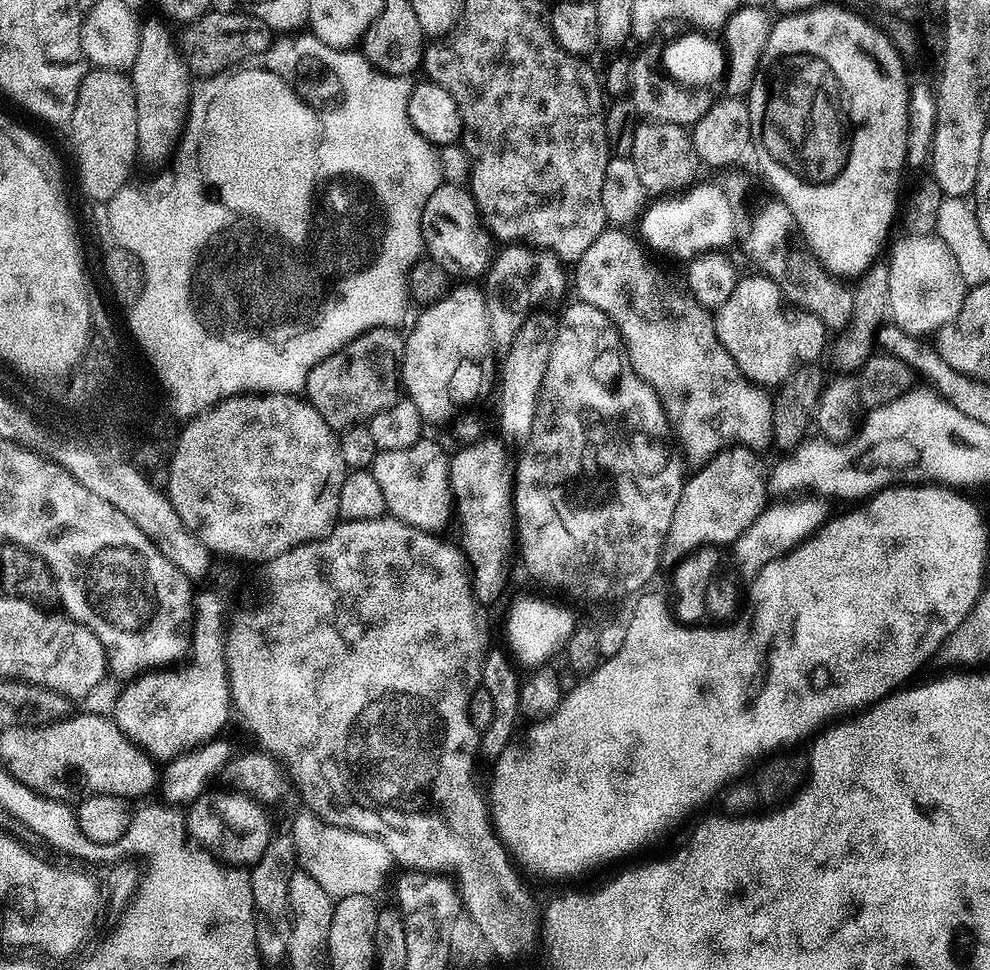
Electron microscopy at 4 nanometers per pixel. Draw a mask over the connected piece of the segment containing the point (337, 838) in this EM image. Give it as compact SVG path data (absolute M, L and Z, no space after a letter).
M302 808L295 816L290 835L301 871L312 876L334 900L350 894L375 895L394 866L390 850L382 842L368 833L326 823L307 808Z

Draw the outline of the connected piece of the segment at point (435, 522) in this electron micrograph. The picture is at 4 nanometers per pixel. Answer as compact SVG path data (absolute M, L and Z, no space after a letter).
M422 438L414 442L414 446L406 446L406 450L386 450L377 451L371 472L378 486L382 489L382 495L386 497L387 515L401 520L404 524L409 524L415 528L420 528L424 532L433 534L443 533L443 528L447 526L448 519L454 516L454 501L452 498L452 486L448 477L449 453L444 453L444 448L436 440Z

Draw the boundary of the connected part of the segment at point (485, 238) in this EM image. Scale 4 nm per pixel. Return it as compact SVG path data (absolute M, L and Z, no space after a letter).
M440 183L422 210L422 238L427 255L439 262L449 277L483 277L494 257L494 237L485 227L471 191L463 184Z

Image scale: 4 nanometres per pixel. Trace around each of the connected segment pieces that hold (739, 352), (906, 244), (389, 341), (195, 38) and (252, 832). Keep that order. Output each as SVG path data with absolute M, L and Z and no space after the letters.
M741 275L734 286L734 294L730 294L730 298L726 298L726 302L715 309L716 333L722 346L726 346L730 358L734 358L738 370L742 370L748 380L761 386L779 386L792 373L792 369L800 367L801 364L819 361L823 352L825 355L826 329L824 323L814 314L789 306L784 299L783 290L770 277L755 275Z
M908 232L895 242L889 254L888 312L893 324L908 335L926 336L950 323L961 309L968 285L946 243L937 234Z
M372 328L369 332L363 332L358 338L354 338L345 348L338 350L334 354L330 354L330 358L326 358L322 362L318 362L318 366L314 366L314 370L310 370L308 381L304 383L304 392L308 403L314 406L314 410L318 410L318 414L322 414L322 418L326 418L326 422L331 428L343 430L352 428L355 424L367 424L374 418L374 414L378 414L378 410L386 410L386 406L394 406L396 400L402 396L402 379L400 376L400 358L404 350L404 336L399 333L396 328Z
M210 10L204 16L200 16L187 25L188 28L181 36L178 36L178 51L184 57L184 63L188 65L188 71L193 77L217 76L222 70L239 66L248 56L264 52L269 48L274 39L272 29L262 22L251 11L248 12L216 12Z
M205 791L204 795L187 805L184 817L185 829L199 847L209 851L217 860L229 866L251 866L266 854L266 846L272 840L274 829L264 813L265 805L245 796L243 792Z

